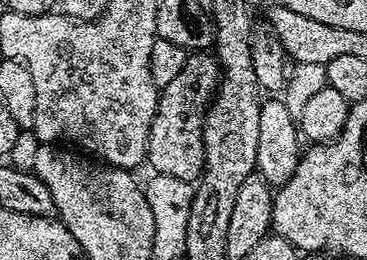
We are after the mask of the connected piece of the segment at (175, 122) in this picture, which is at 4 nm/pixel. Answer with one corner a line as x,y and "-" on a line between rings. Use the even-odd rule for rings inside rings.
209,51
190,52
187,63
183,63
183,71
179,76
171,79
167,87
159,90
155,119
151,119
151,131
146,145
147,165
153,168
154,174
171,175
175,179
183,179
190,183
196,182
205,167
205,148
203,147
203,127
205,126
205,112
209,110
209,103
213,94
217,92
217,82
221,80
221,67
217,58

